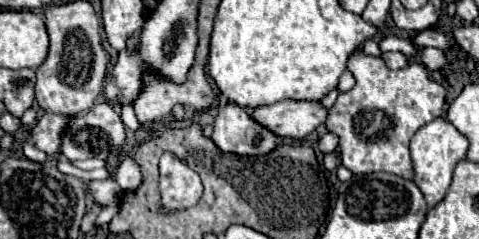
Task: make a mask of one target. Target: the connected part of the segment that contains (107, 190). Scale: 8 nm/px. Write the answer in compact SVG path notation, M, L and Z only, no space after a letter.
M106 178L106 180L94 180L94 182L88 182L86 184L86 190L92 192L94 200L100 202L102 206L108 206L108 204L118 204L118 198L122 194L120 186L116 184L114 178Z

